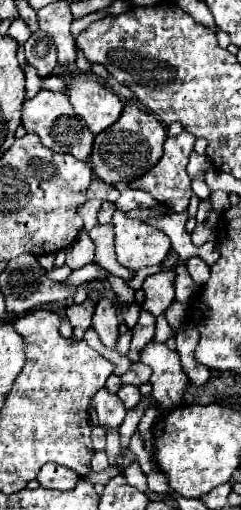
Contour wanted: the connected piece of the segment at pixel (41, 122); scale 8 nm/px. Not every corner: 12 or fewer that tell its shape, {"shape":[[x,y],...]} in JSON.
{"shape":[[62,92],[24,102],[22,124],[54,152],[86,160],[94,134]]}

